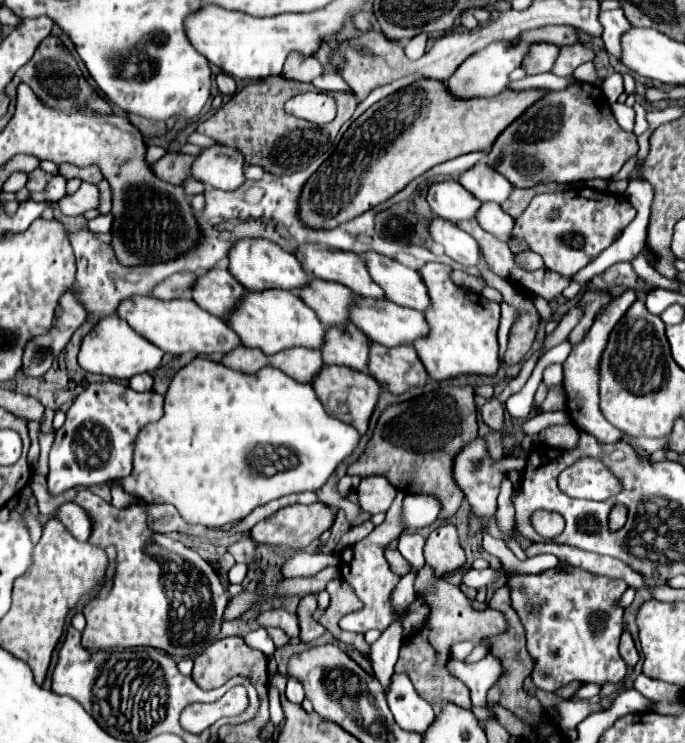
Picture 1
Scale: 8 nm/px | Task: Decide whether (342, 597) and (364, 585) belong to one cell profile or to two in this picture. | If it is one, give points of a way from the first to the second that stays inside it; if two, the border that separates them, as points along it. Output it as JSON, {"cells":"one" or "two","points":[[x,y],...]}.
{"cells":"two","points":[[344,578],[351,585],[353,591],[355,591],[355,595],[364,603],[364,607],[361,610],[345,615],[339,621],[340,625]]}

